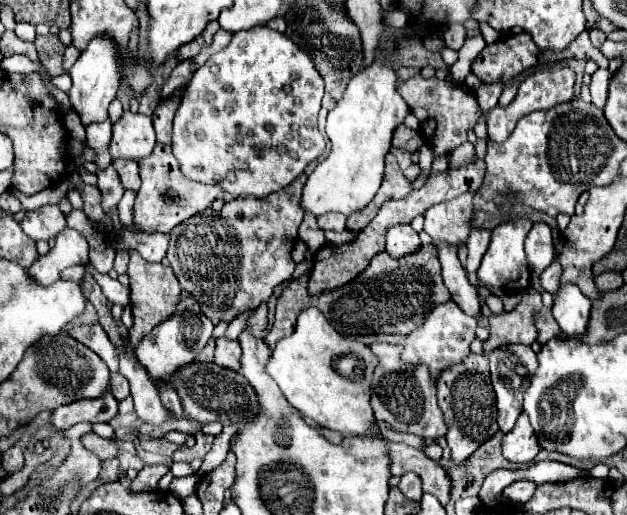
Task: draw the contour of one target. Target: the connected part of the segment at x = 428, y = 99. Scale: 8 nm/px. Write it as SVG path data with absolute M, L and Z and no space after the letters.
M421 75L411 77L409 81L399 85L399 93L409 103L409 109L417 115L421 121L421 131L427 139L427 143L433 143L433 153L449 153L457 145L467 141L467 129L473 127L479 119L479 105L475 95L471 95L465 87L461 85L447 85L445 81L439 79L423 79Z

